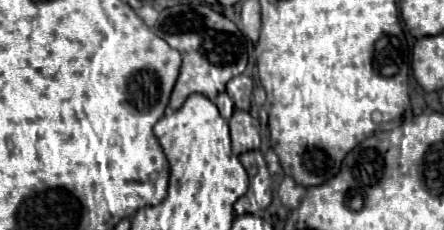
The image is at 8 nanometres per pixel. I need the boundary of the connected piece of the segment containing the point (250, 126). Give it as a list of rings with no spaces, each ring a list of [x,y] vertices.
[[[234,109],[234,115],[230,119],[230,137],[234,155],[246,153],[250,149],[259,149],[261,144],[259,127],[258,119],[254,119],[250,113]]]

